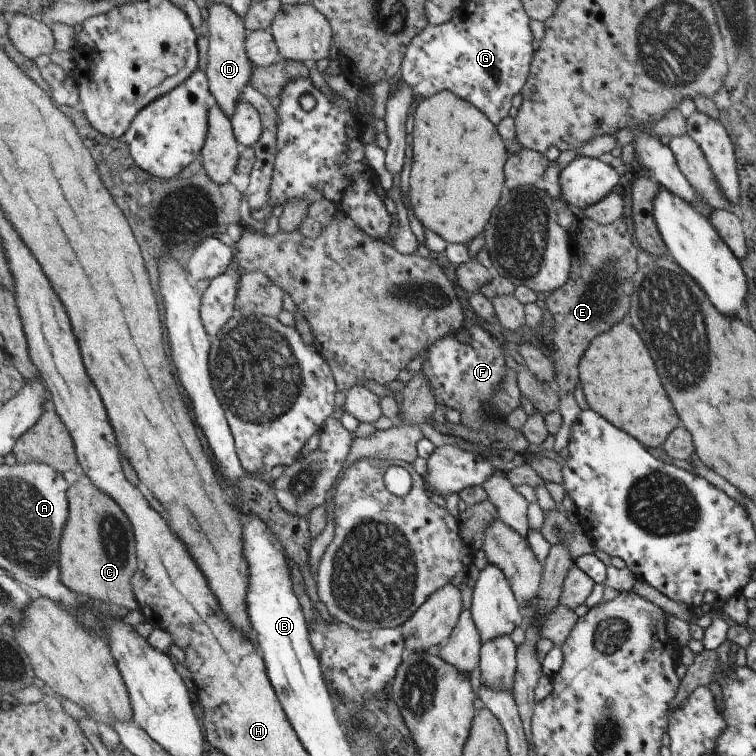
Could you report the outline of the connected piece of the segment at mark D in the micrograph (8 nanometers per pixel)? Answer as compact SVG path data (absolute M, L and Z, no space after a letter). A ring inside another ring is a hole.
M219 2L209 5L208 30L209 50L206 73L210 80L210 91L223 110L230 116L235 112L237 105L243 101L243 93L254 76L254 62L248 57L246 40L249 30L244 18L232 6Z

